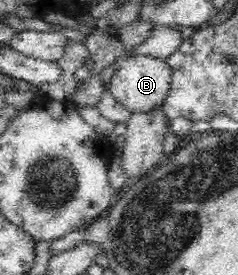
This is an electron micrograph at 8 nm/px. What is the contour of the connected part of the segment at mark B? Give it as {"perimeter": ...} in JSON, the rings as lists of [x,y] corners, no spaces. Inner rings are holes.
{"perimeter":[[[149,55],[132,56],[123,60],[120,68],[114,72],[108,89],[131,112],[147,112],[162,106],[171,86],[172,68],[165,59]]]}

